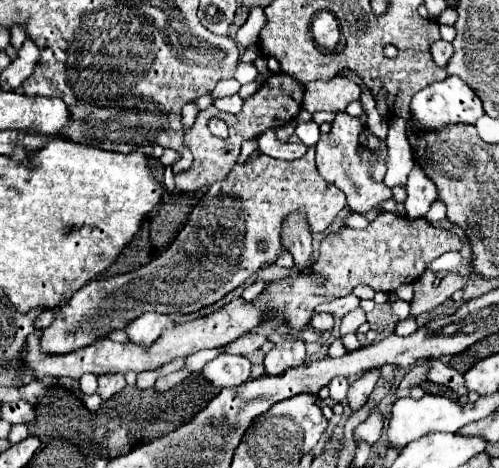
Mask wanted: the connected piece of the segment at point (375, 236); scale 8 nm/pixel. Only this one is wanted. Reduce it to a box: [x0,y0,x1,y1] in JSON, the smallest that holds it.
[24,210,464,380]

